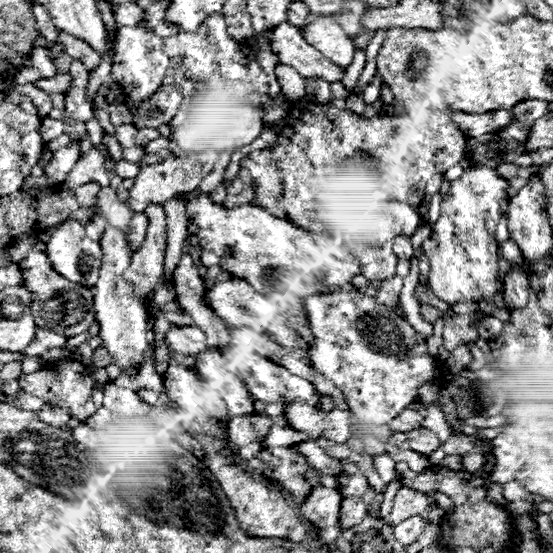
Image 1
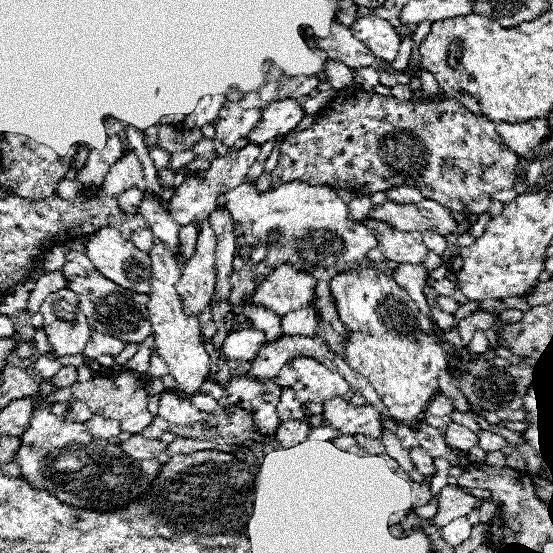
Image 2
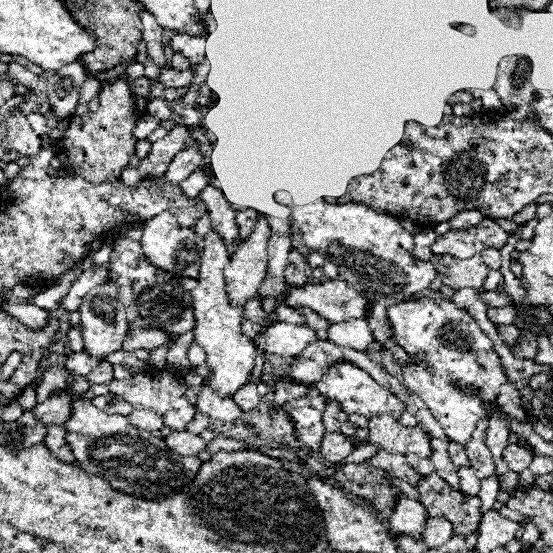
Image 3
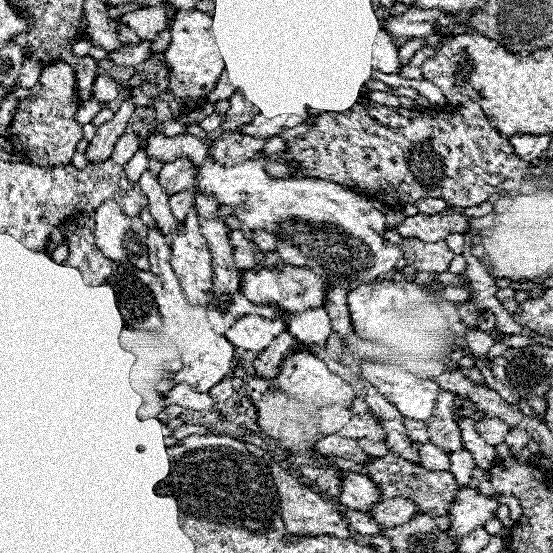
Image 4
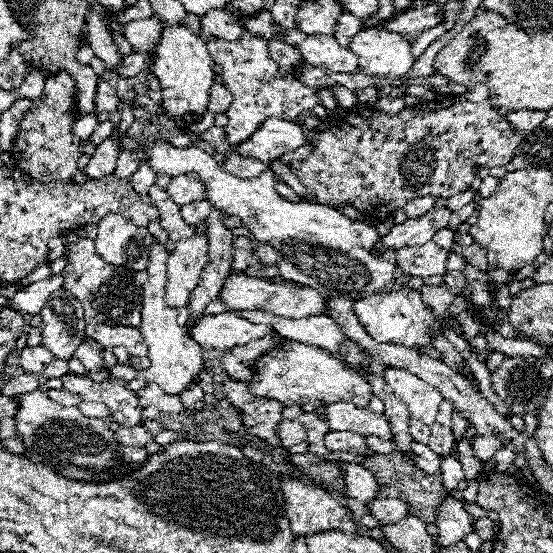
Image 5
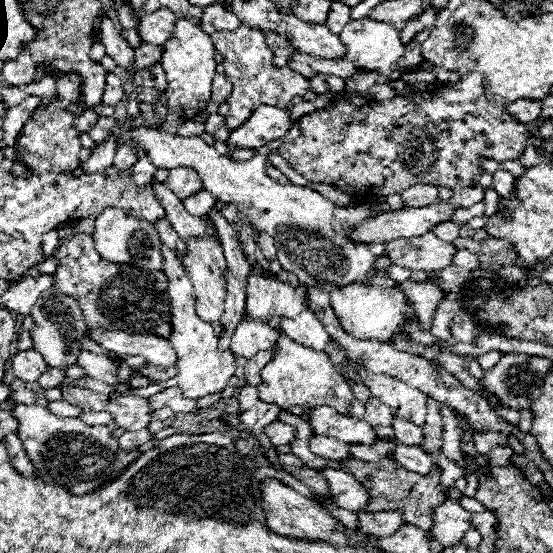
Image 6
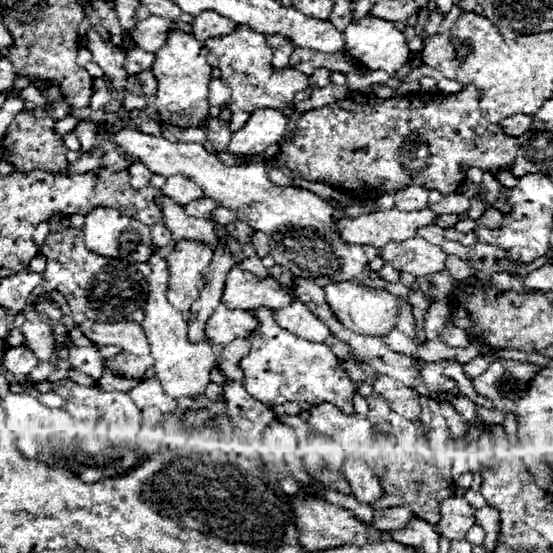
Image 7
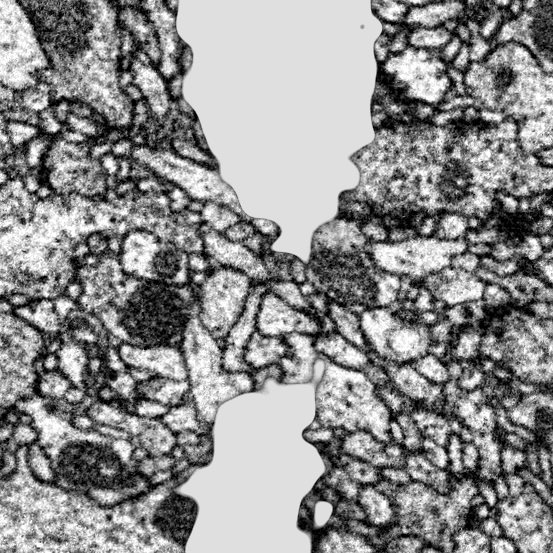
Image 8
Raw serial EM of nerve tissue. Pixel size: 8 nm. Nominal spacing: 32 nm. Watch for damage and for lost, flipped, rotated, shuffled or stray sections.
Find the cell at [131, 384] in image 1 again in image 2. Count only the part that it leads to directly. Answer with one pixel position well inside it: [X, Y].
[213, 389]

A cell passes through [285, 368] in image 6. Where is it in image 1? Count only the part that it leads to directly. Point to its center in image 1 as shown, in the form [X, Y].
[270, 382]

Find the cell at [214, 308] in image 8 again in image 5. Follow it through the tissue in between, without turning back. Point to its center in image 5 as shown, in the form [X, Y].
[184, 265]

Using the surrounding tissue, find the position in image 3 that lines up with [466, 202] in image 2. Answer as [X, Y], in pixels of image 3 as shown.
[518, 209]

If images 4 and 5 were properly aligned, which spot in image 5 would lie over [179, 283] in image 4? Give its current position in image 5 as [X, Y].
[166, 283]

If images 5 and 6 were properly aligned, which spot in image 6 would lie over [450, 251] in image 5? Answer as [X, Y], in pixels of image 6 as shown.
[455, 246]

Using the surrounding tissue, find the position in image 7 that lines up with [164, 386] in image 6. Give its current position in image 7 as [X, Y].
[144, 378]

